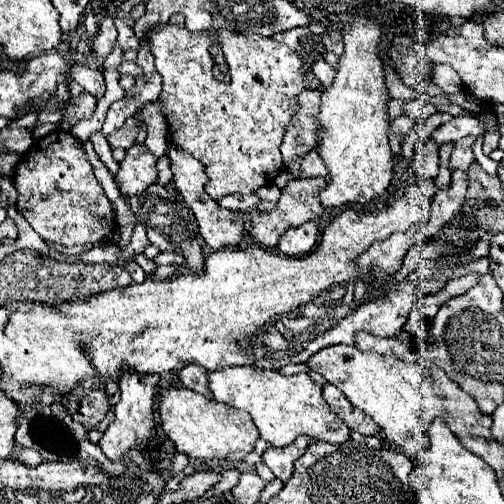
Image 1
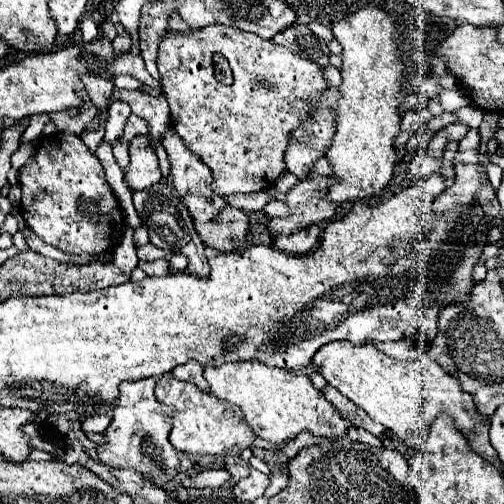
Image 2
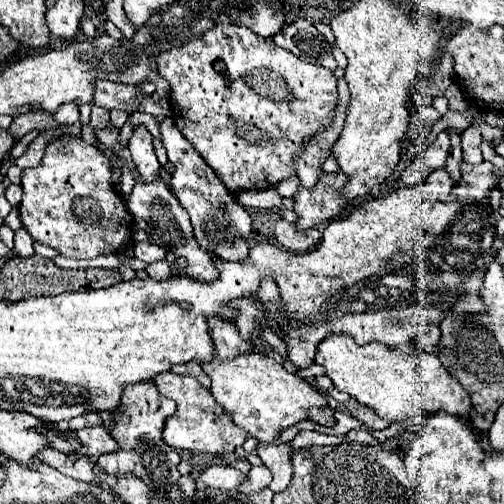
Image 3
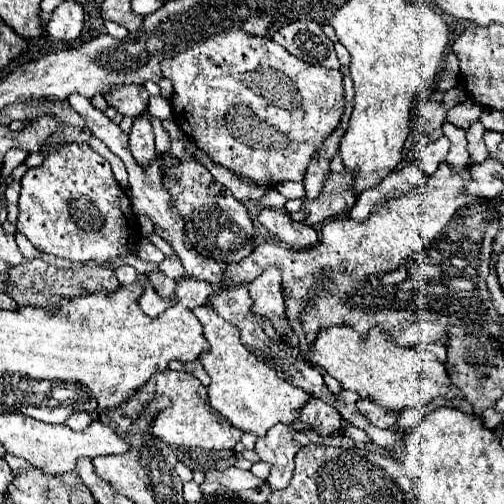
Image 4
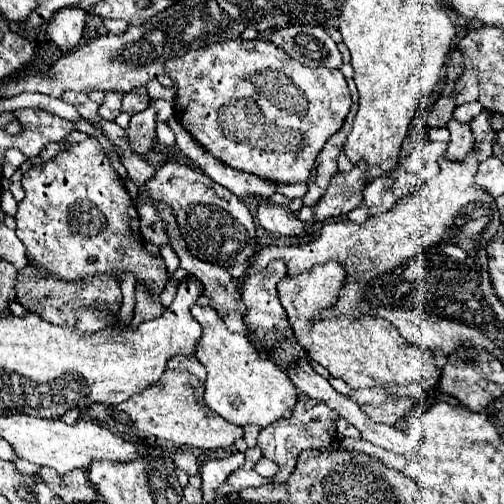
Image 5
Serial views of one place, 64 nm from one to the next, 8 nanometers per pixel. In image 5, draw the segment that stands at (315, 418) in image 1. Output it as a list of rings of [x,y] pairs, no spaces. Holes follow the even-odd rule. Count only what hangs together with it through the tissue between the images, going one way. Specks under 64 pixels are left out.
[[[196,304],[192,306],[192,316],[202,326],[202,338],[198,342],[196,358],[208,370],[204,392],[206,404],[224,420],[236,426],[254,424],[258,428],[266,428],[280,418],[288,418],[296,400],[302,396],[300,390],[292,386],[288,376],[274,362],[260,358],[260,354],[242,334],[230,332],[214,308]]]

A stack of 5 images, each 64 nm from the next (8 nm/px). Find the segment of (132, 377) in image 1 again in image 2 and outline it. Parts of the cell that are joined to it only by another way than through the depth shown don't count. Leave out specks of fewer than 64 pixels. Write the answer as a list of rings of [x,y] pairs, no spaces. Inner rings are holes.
[[[154,378],[120,384],[120,396],[114,406],[114,416],[106,428],[106,444],[98,450],[100,462],[112,468],[134,468],[142,476],[152,478],[156,486],[164,486],[178,474],[178,454],[168,440],[170,406],[162,406],[154,396]]]

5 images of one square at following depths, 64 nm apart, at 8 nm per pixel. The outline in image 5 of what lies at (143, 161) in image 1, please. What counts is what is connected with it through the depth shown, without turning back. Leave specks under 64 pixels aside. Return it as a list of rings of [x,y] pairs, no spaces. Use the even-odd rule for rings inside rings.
[[[150,106],[144,112],[134,114],[130,120],[130,128],[126,132],[132,150],[140,156],[148,154],[156,138],[156,110]]]

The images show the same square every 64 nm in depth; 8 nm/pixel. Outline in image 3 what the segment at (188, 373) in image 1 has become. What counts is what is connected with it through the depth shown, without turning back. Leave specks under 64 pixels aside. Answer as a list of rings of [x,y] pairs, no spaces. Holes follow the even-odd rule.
[[[188,362],[188,364],[176,364],[174,368],[172,368],[172,372],[174,374],[188,374],[188,376],[194,376],[204,388],[210,388],[210,380],[208,380],[208,376],[204,374],[204,370],[200,368],[200,364],[198,362]]]

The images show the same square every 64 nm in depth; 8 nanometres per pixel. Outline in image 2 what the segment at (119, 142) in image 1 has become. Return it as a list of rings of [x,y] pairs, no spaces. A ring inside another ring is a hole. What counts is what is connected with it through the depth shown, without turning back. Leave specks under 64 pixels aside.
[[[132,114],[130,118],[128,118],[128,122],[126,122],[126,126],[124,126],[124,132],[122,132],[122,136],[118,136],[118,140],[122,140],[122,142],[130,142],[130,140],[134,140],[136,136],[140,136],[140,134],[148,134],[148,124],[142,120],[142,118],[138,118],[136,114]]]

